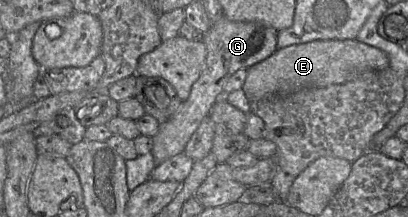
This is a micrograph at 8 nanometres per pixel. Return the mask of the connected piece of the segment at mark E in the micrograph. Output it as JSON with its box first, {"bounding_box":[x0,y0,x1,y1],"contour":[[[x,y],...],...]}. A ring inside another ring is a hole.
{"bounding_box":[242,39,389,103],"contour":[[[357,39],[315,40],[277,49],[266,59],[249,67],[242,90],[252,103],[267,96],[288,94],[302,88],[345,83],[365,71],[387,67],[389,57],[384,51]]]}

